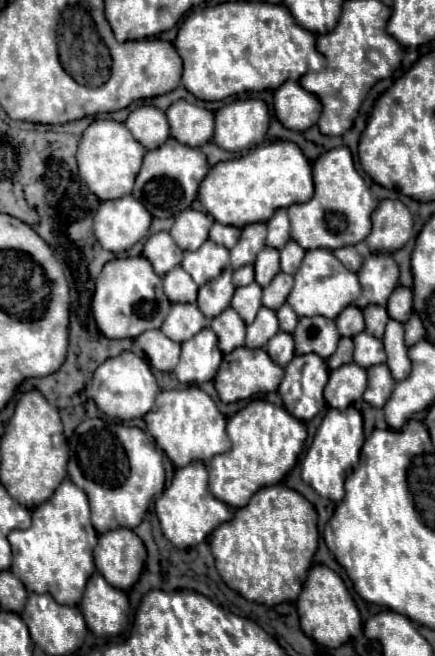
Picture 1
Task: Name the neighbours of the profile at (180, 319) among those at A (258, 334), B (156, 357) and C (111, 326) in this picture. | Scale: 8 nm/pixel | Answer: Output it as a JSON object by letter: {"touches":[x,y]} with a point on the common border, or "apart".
{"A":"apart","B":{"touches":[168,337]},"C":{"touches":[166,317]}}

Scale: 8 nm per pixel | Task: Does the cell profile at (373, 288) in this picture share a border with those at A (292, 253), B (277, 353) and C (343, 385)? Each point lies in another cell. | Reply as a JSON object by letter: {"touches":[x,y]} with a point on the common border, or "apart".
{"A":"apart","B":"apart","C":"apart"}

